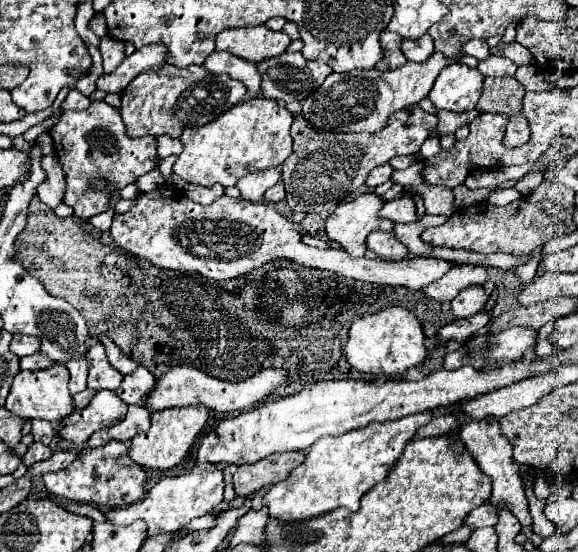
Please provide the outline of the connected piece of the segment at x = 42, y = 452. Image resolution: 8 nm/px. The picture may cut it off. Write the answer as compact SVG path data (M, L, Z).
M32 443L32 447L28 449L28 453L22 457L22 461L24 461L28 467L32 467L32 465L38 463L38 461L50 459L50 455L52 455L50 447L46 447L46 445L42 445L42 443Z

